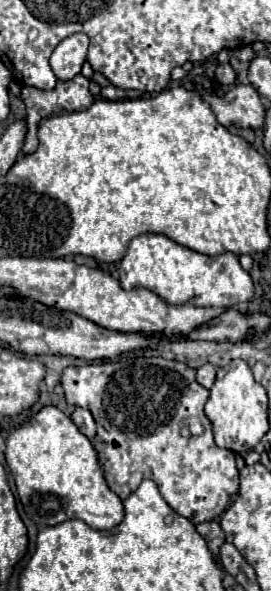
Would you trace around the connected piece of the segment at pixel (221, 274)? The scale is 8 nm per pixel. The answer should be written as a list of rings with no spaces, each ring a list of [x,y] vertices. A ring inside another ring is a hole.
[[[142,234],[136,236],[126,256],[118,266],[118,278],[124,290],[146,288],[160,296],[166,304],[182,306],[220,306],[230,308],[240,302],[248,302],[254,296],[254,284],[250,274],[240,266],[238,256],[224,252],[220,256],[206,256],[176,244],[162,234]]]

